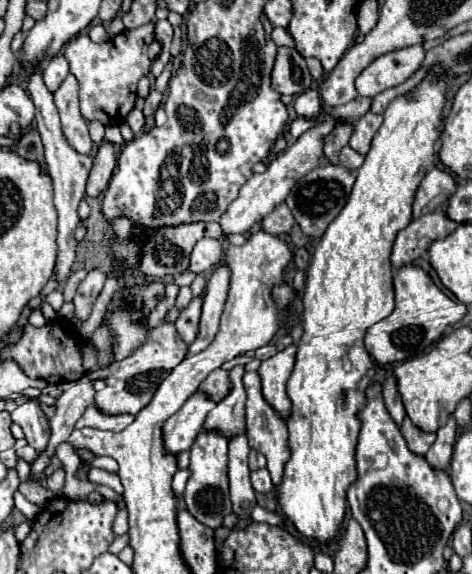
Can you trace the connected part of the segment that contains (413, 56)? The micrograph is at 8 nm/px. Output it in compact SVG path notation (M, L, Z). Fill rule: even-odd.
M412 45L400 51L390 51L372 61L356 79L356 89L362 97L374 97L390 87L404 83L424 61L424 47Z

